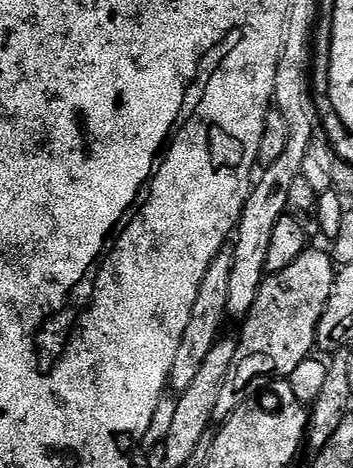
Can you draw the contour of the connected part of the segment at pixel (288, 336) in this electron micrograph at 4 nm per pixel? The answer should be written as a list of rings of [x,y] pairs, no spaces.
[[[311,247],[292,266],[271,272],[256,294],[256,302],[245,320],[241,321],[242,336],[237,337],[238,349],[232,366],[220,386],[220,398],[216,401],[215,421],[227,420],[236,409],[247,403],[254,380],[266,380],[269,376],[289,378],[300,362],[311,359],[318,339],[320,318],[328,306],[336,275],[336,265],[329,251]]]

